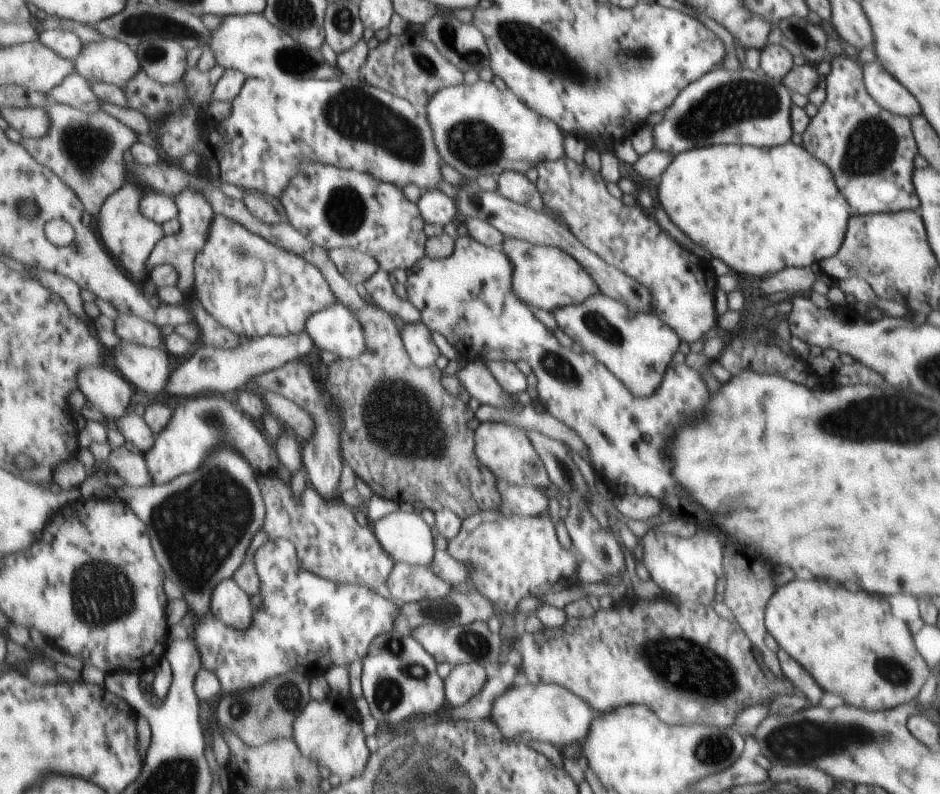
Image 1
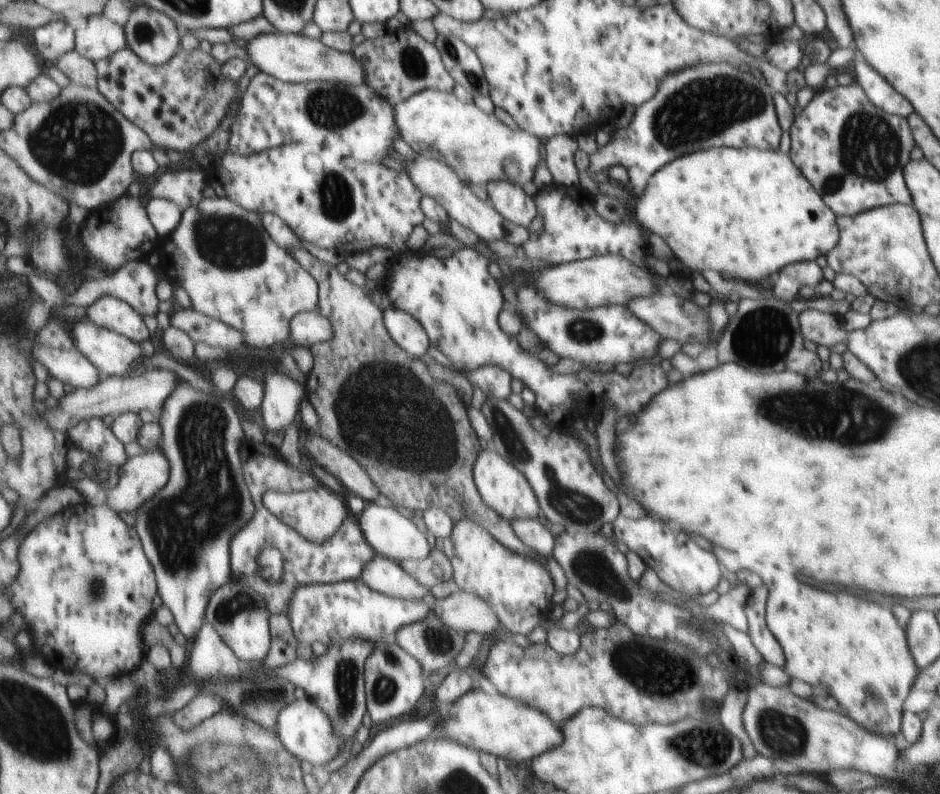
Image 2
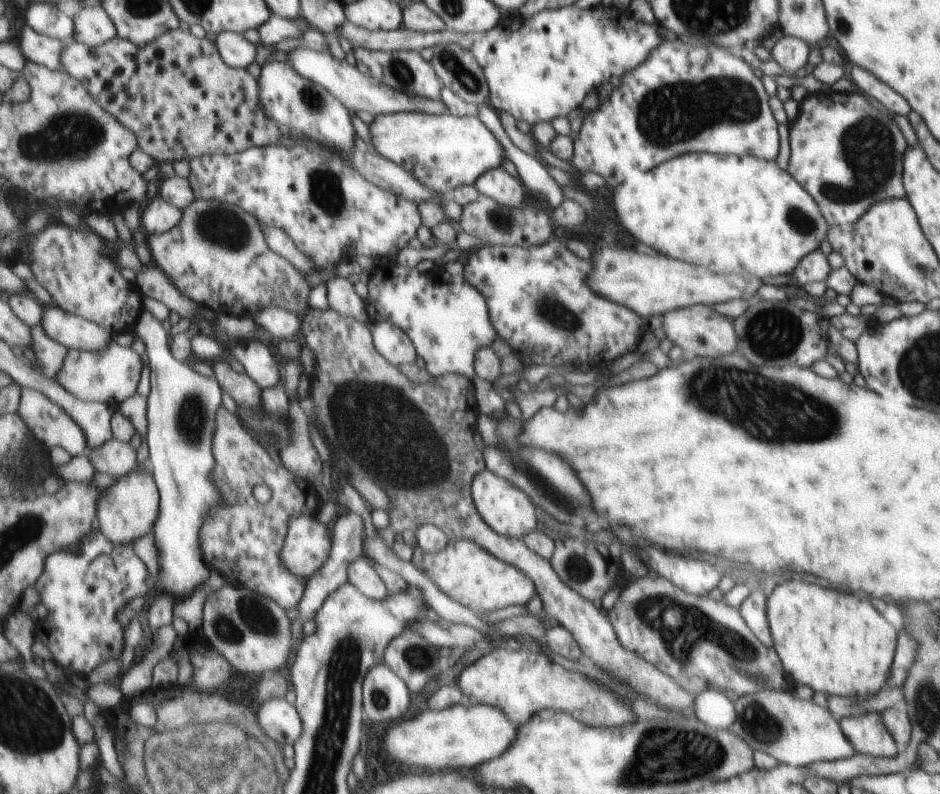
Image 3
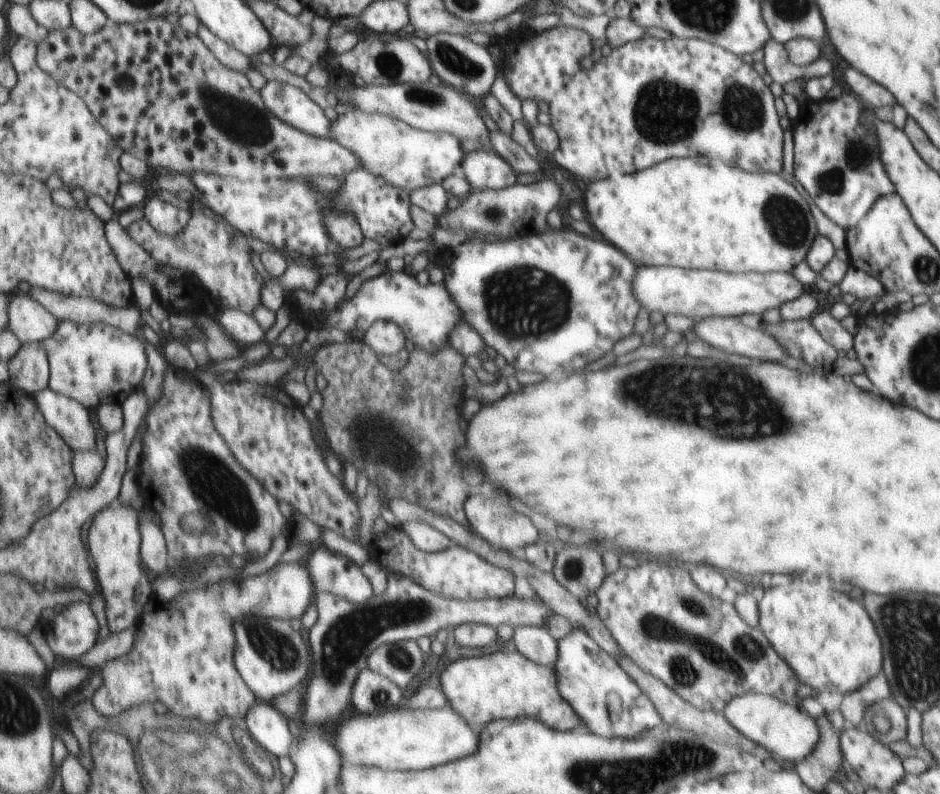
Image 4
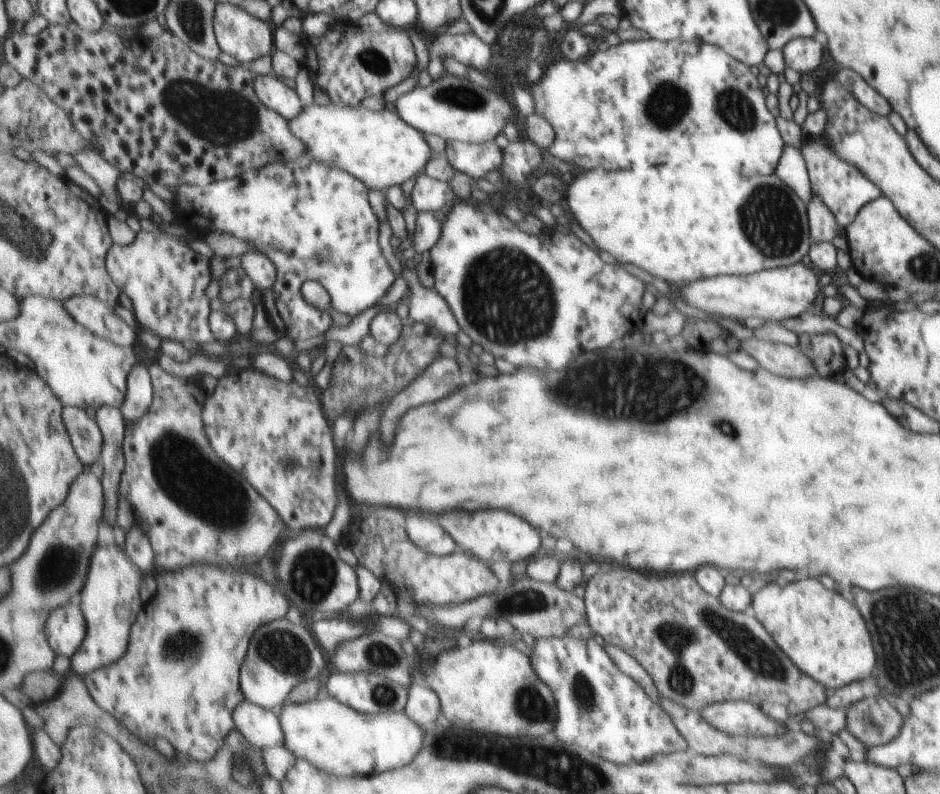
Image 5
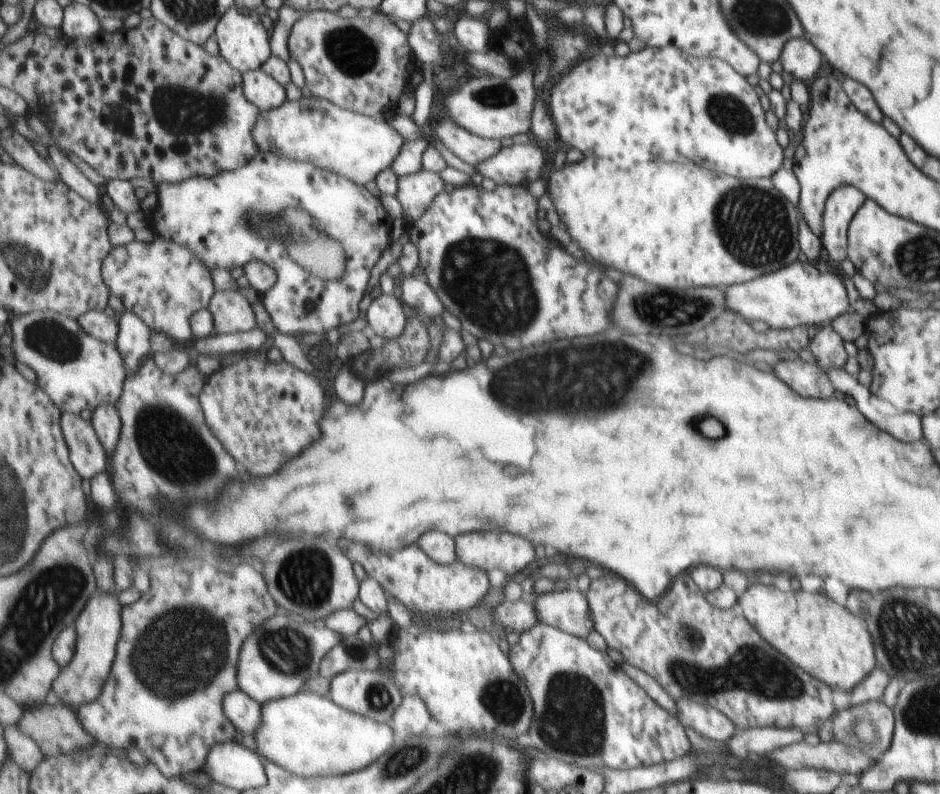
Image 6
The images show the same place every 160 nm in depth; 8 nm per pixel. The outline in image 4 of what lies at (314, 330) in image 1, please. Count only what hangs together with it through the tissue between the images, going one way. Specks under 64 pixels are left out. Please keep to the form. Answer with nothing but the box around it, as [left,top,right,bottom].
[219,310,265,348]

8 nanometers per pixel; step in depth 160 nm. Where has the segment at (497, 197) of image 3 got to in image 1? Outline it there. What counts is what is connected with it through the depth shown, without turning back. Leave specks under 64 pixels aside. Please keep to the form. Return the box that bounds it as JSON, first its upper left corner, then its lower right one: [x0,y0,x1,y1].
[497,170,546,211]

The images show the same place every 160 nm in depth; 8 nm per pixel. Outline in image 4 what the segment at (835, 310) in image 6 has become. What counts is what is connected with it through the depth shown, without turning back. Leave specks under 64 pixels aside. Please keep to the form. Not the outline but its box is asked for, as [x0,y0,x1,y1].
[632,267,801,319]

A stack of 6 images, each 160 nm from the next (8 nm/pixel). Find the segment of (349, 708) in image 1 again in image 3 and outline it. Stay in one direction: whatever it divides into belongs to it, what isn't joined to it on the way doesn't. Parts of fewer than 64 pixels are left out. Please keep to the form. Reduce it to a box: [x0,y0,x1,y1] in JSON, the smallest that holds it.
[256,698,302,746]

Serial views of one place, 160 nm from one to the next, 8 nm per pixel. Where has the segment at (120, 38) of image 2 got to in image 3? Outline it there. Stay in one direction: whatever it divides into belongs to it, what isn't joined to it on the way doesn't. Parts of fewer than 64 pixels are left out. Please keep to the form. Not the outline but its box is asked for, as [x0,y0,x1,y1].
[74,6,118,47]

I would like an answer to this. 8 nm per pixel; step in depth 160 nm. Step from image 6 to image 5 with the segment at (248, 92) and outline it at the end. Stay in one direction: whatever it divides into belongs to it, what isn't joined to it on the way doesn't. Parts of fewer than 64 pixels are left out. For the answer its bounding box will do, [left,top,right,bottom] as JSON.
[254,72,303,121]

